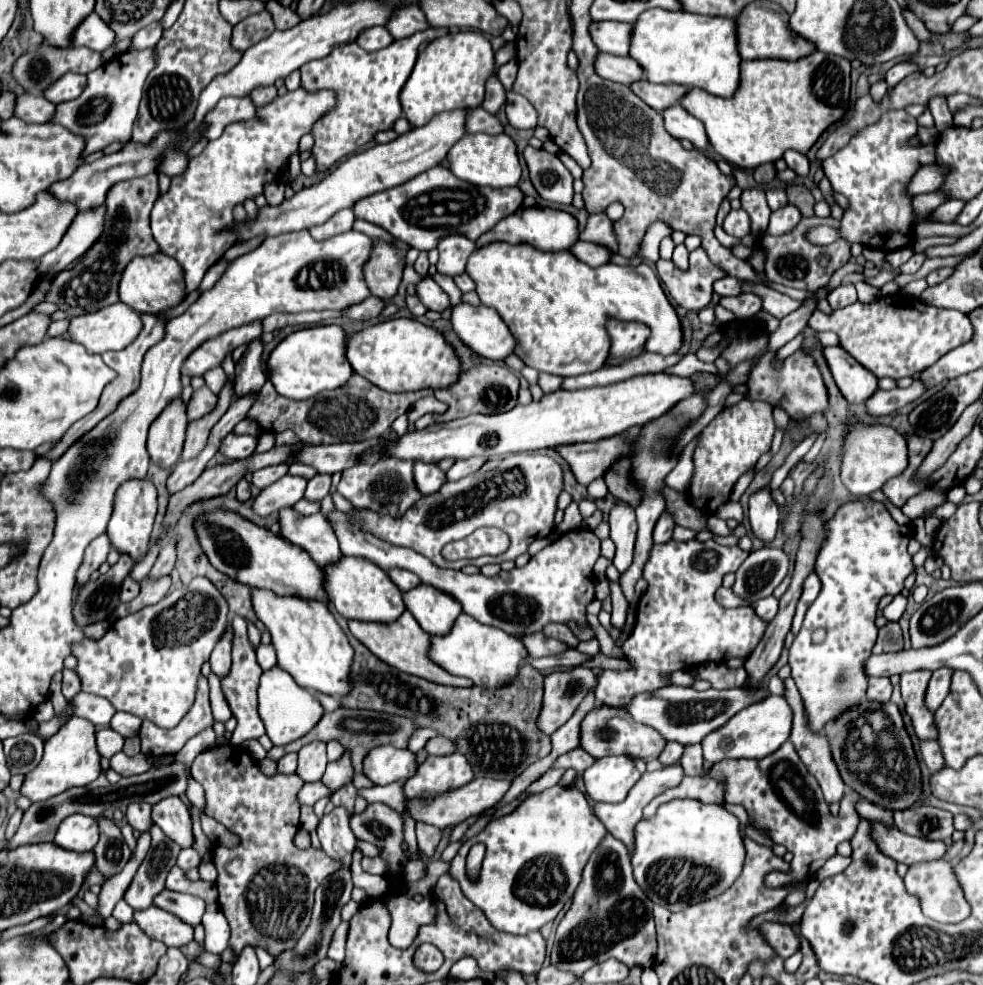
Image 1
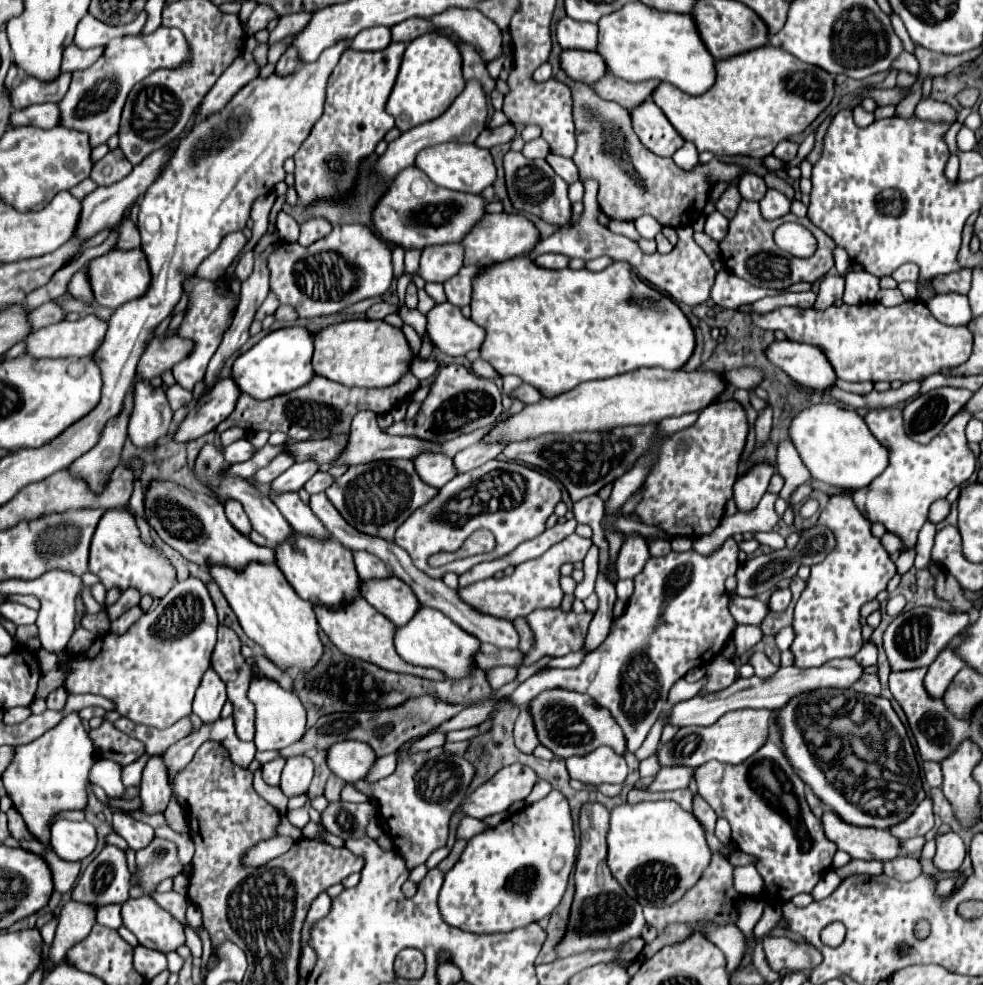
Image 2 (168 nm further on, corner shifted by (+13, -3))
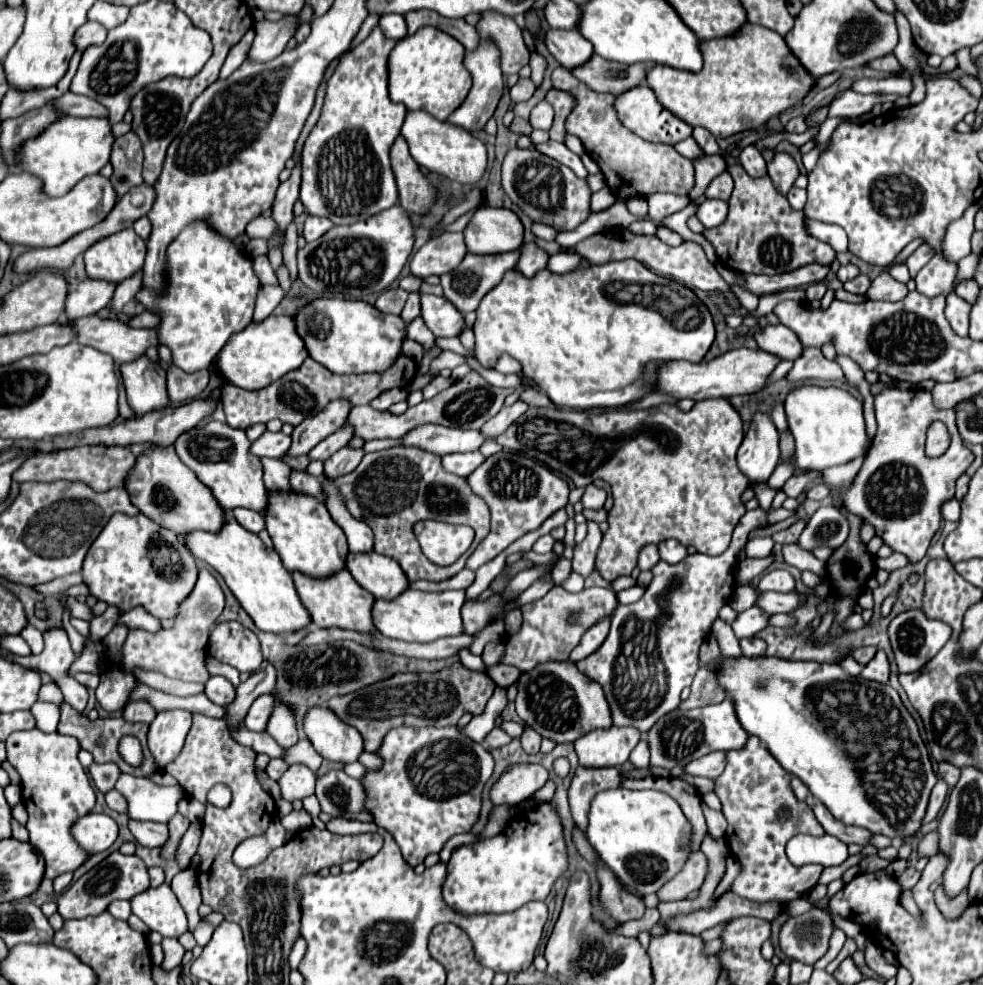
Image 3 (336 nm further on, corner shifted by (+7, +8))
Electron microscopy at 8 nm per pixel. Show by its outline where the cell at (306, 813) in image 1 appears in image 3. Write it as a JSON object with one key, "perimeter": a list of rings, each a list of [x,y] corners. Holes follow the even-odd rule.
{"perimeter":[[[270,759],[268,767],[266,767],[266,773],[268,773],[268,777],[270,777],[270,779],[278,781],[278,779],[280,779],[280,775],[282,775],[288,767],[290,767],[290,765],[288,765],[284,759]]]}

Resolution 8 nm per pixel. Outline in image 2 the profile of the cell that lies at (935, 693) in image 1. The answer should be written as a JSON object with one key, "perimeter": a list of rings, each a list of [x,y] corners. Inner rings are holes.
{"perimeter":[[[946,648],[938,654],[938,658],[934,660],[934,664],[930,664],[928,674],[924,678],[924,688],[932,698],[942,698],[942,694],[946,692],[950,680],[956,676],[958,670],[962,670],[962,660],[958,660],[958,656],[952,656],[952,650]]]}

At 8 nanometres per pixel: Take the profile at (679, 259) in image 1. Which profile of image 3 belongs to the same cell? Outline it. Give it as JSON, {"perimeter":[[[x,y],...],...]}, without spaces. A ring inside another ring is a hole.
{"perimeter":[[[652,193],[646,195],[648,201],[648,215],[660,225],[660,221],[680,209],[684,209],[690,203],[690,197],[674,195],[674,193]]]}

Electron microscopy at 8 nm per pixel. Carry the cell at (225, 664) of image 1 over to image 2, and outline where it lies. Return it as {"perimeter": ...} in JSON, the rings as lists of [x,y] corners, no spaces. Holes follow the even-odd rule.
{"perimeter":[[[208,668],[196,690],[194,714],[198,714],[204,724],[212,724],[220,718],[220,710],[222,710],[224,702],[226,702],[224,682],[212,668]]]}

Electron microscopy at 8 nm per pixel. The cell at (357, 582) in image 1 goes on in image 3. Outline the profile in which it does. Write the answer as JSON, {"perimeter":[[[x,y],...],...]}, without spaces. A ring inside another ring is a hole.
{"perimeter":[[[294,489],[268,493],[268,505],[262,511],[262,517],[274,541],[274,549],[288,571],[300,571],[310,577],[328,577],[330,573],[344,569],[344,557],[348,555],[344,533],[316,497]]]}

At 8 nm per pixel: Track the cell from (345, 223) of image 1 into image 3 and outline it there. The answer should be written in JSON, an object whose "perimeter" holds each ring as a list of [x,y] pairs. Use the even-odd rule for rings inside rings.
{"perimeter":[[[308,215],[308,219],[306,219],[306,223],[304,223],[304,231],[302,231],[302,235],[304,235],[304,239],[310,243],[310,241],[316,241],[316,239],[320,239],[328,229],[332,227],[332,223],[328,221],[328,219],[322,219],[322,217],[312,217],[312,215]]]}

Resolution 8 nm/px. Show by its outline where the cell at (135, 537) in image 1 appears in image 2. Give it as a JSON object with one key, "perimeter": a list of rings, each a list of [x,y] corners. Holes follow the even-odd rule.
{"perimeter":[[[112,508],[100,518],[90,548],[90,572],[98,574],[106,588],[120,586],[126,590],[128,586],[134,586],[140,594],[152,594],[154,598],[162,598],[174,584],[172,564],[158,548],[150,548],[142,542],[136,518],[128,508]]]}

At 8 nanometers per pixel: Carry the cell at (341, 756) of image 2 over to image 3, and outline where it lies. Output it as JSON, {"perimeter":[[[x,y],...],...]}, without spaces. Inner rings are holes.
{"perimeter":[[[314,705],[304,717],[304,733],[328,761],[354,763],[362,753],[362,737],[326,705]]]}

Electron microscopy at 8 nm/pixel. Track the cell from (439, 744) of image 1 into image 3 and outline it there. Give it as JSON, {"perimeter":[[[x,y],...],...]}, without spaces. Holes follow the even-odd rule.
{"perimeter":[[[494,727],[494,729],[488,733],[488,737],[486,737],[486,741],[484,741],[484,747],[486,747],[486,749],[496,749],[496,747],[508,745],[510,741],[512,741],[512,737],[510,737],[504,729]]]}

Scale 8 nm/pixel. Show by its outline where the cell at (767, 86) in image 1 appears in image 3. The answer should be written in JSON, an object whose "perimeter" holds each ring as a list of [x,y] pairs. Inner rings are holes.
{"perimeter":[[[744,23],[734,35],[700,41],[700,53],[704,65],[698,73],[654,65],[646,73],[646,83],[664,109],[692,127],[708,129],[714,137],[762,127],[770,117],[800,105],[814,85],[814,79],[790,53],[784,37],[764,25]]]}

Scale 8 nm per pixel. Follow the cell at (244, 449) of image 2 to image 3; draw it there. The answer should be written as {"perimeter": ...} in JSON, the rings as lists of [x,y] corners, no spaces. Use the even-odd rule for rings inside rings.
{"perimeter":[[[266,431],[260,439],[256,439],[252,443],[252,453],[256,457],[276,457],[276,459],[280,459],[280,457],[284,457],[284,453],[288,453],[290,445],[292,445],[292,437],[284,435],[282,431],[280,433]]]}

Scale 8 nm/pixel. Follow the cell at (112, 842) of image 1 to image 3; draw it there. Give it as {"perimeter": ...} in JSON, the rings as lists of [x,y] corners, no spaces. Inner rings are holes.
{"perimeter":[[[114,851],[98,867],[90,869],[74,885],[70,885],[70,889],[58,897],[56,905],[62,919],[80,919],[88,915],[100,915],[102,911],[108,909],[112,901],[132,899],[134,895],[146,891],[148,887],[150,887],[150,879],[148,879],[148,869],[144,861],[136,855],[128,857],[128,855],[122,855],[120,851]]]}

